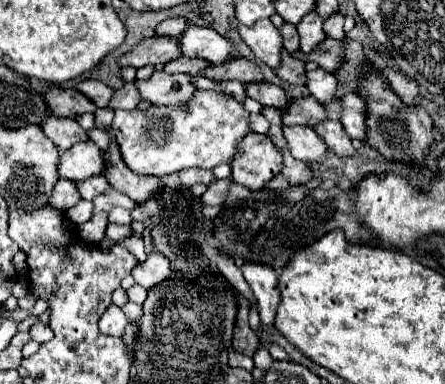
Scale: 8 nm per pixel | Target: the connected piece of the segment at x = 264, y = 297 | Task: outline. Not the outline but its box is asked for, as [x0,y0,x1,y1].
[241,263,279,325]

